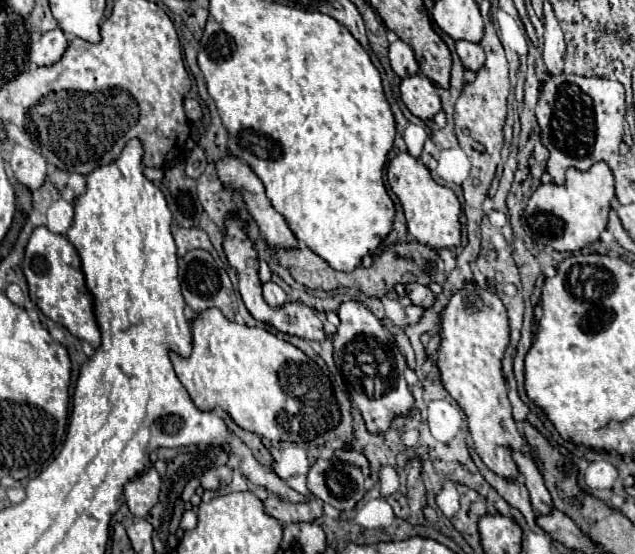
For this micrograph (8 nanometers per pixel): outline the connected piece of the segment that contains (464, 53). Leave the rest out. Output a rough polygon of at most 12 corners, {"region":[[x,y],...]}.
{"region":[[459,39],[457,55],[465,69],[477,71],[485,63],[479,43]]}

